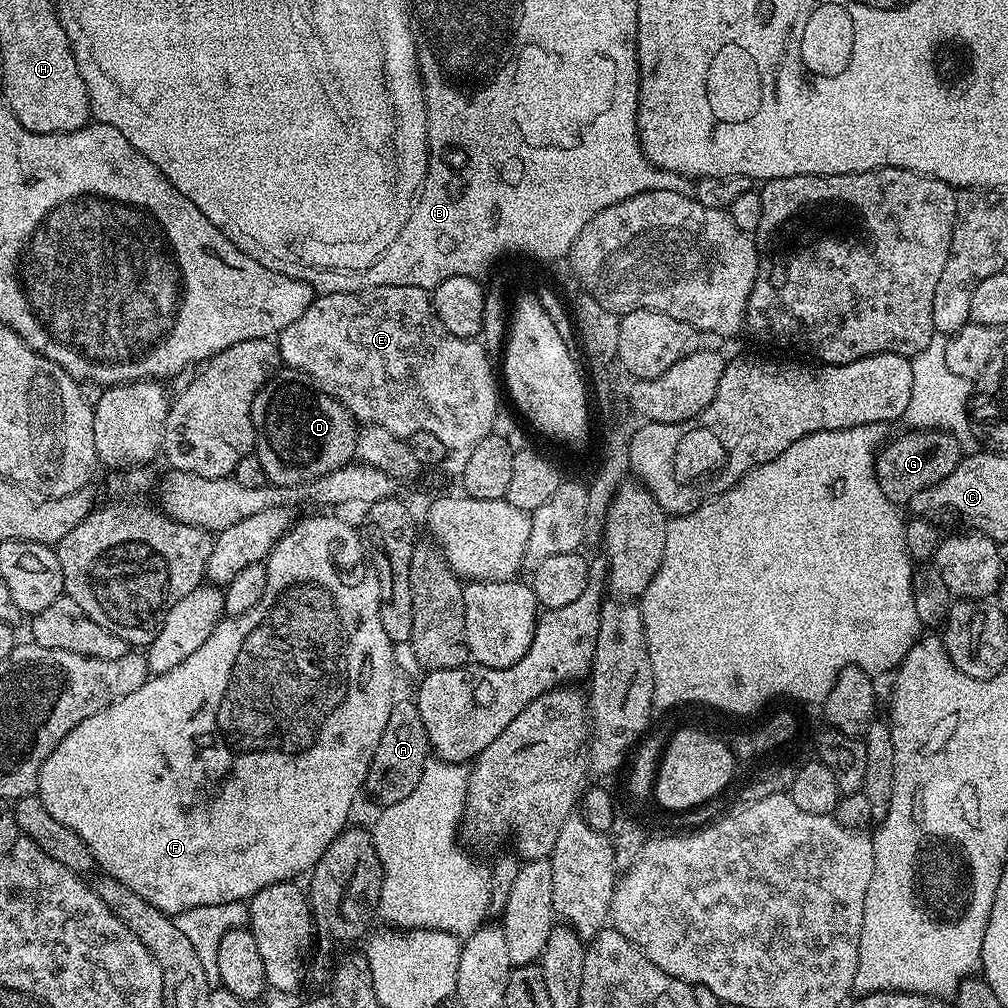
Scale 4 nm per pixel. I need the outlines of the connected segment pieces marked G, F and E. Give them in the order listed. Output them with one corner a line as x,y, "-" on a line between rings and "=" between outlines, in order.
918,428
904,430
901,436
896,436
881,447
876,457
876,477
878,486
882,486
882,494
892,504
907,505
922,490
942,482
959,466
962,459
961,441
951,432
939,428
=
320,515
324,516
297,519
274,545
266,561
266,594
262,594
262,602
258,602
254,610
221,619
210,638
206,638
186,662
178,662
174,670
149,675
148,681
138,686
134,694
118,698
118,702
106,706
106,710
98,710
94,718
78,722
40,768
38,795
46,810
86,842
103,875
122,882
122,886
134,890
134,894
146,898
146,902
158,910
175,914
194,906
248,902
266,886
283,880
292,882
303,872
311,873
334,838
349,827
348,815
356,804
356,795
367,785
370,762
374,750
378,750
382,730
386,730
397,695
396,649
386,634
386,626
382,626
382,580
368,565
359,534
346,521
339,520
336,517
339,515
=
374,286
373,288
363,288
357,292
329,292
320,294
313,299
311,306
298,318
298,322
290,322
286,330
282,330
278,337
280,346
280,358
285,365
297,368
300,372
305,372
309,376
311,383
327,396
332,396
339,402
347,412
352,415
361,425
373,424
380,426
390,433
403,438
413,436
419,432
429,432
435,434
440,439
442,446
448,448
449,453
467,454
482,438
493,435
496,424
496,411
500,408
500,396
496,393
498,388
498,376
492,373
492,360
488,357
486,349
480,345
481,341
476,338
450,334
446,326
438,318
438,314
432,305
432,297
429,289
418,286

